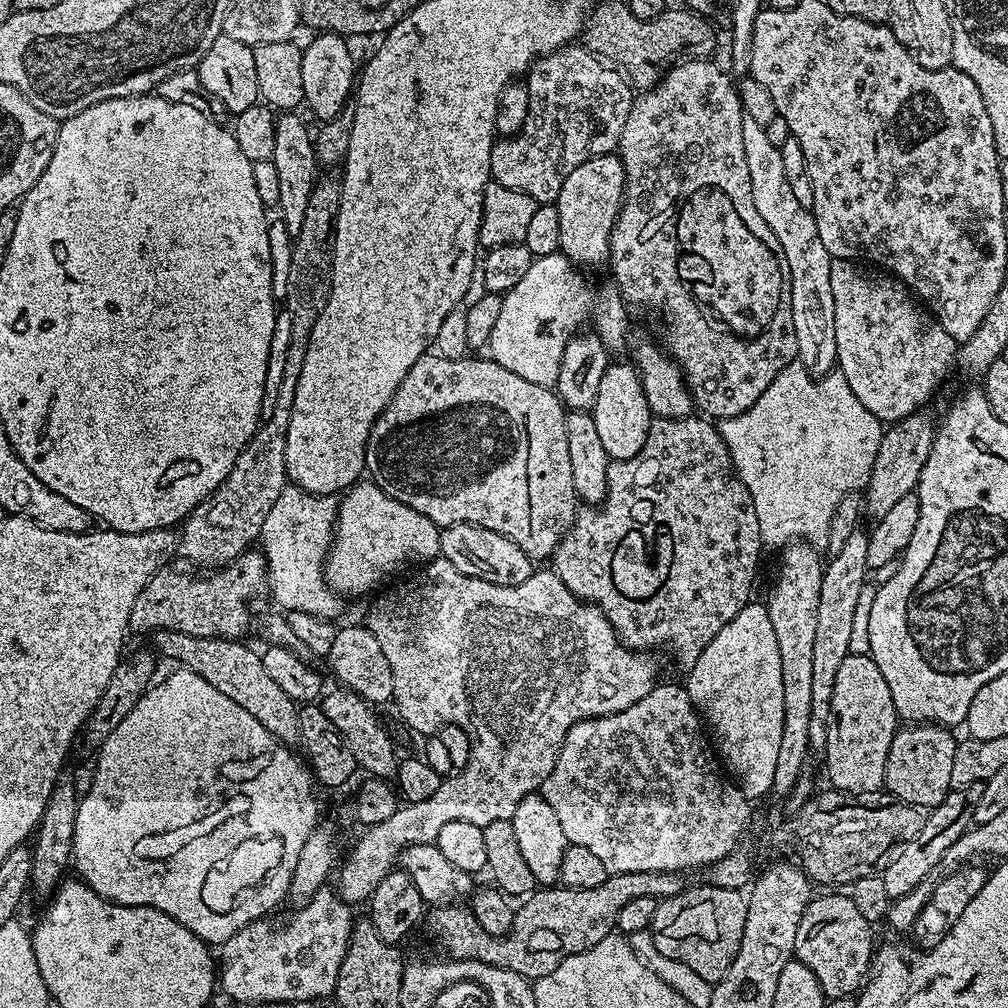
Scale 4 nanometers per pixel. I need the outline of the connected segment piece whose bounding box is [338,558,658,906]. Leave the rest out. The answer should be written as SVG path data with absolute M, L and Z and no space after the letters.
M442 558L429 560L427 564L417 567L413 572L416 573L406 577L401 584L383 589L385 592L369 606L368 620L366 620L370 634L374 634L374 638L378 638L378 646L382 646L382 651L386 653L386 659L390 661L390 674L394 674L394 694L392 695L394 705L396 704L397 710L400 711L401 718L414 731L424 732L423 734L436 734L439 733L443 724L458 722L458 716L454 718L454 704L474 704L474 712L476 712L476 714L472 714L474 736L468 737L474 742L480 740L482 744L474 744L474 748L470 748L470 758L466 762L466 766L455 774L441 779L438 791L431 798L426 798L426 802L401 803L400 809L391 818L386 818L386 822L369 824L361 831L364 833L357 838L356 845L349 850L345 860L343 857L338 868L338 876L340 872L340 886L338 885L340 899L351 906L357 906L363 900L364 903L371 901L374 890L378 890L378 882L382 882L382 878L386 878L386 874L397 867L400 852L415 844L435 844L438 830L442 830L442 826L446 826L446 822L474 822L474 826L483 829L490 822L511 820L518 802L522 802L522 798L526 798L531 792L537 791L550 774L550 770L554 770L560 747L570 726L583 720L592 720L595 716L609 716L615 712L626 710L626 706L634 706L634 702L646 698L646 694L650 694L650 690L655 688L658 683L655 655L638 652L636 649L627 648L625 644L620 643L616 638L616 631L610 626L610 622L604 617L599 606L595 603L582 601L573 592L566 590L566 586L551 570L533 571L532 576L526 578L526 582L522 582L522 586L498 586L494 582L482 582L482 578L470 578L466 574L454 570L454 566L450 566L450 562L446 562Z

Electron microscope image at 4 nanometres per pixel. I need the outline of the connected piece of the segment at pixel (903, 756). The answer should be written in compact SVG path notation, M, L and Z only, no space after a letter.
M912 722L897 731L894 742L890 742L890 754L886 758L884 771L884 788L897 800L905 800L907 804L915 804L918 808L931 810L937 808L946 798L950 790L950 770L954 766L957 737L952 737L943 724L931 722Z

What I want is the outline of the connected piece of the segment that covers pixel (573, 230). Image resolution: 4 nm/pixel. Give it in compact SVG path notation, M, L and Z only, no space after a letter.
M619 155L595 156L578 166L562 182L555 205L558 227L562 233L560 251L581 269L607 265L610 254L610 234L624 201L626 174Z

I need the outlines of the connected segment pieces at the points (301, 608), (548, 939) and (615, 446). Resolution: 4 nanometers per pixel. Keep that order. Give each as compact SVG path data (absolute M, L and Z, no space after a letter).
M288 483L278 494L258 544L268 563L268 592L285 613L314 614L323 620L335 621L340 612L341 597L324 579L324 562L336 530L340 500L336 496L319 496Z
M639 872L638 874L610 874L600 886L590 889L574 889L565 886L544 886L531 893L523 901L521 908L515 909L512 917L512 928L505 936L486 934L482 926L474 918L474 914L467 907L460 908L459 903L441 904L433 907L427 913L426 925L428 932L436 939L445 957L454 960L477 960L486 962L490 966L505 968L517 972L529 982L542 978L542 974L550 974L554 966L558 966L570 954L582 954L582 950L590 950L590 946L598 946L602 938L613 935L616 919L622 906L633 898L654 898L657 902L676 896L686 887L685 877L679 872Z
M609 363L606 374L602 374L602 383L598 385L598 402L594 402L590 411L609 461L629 460L634 458L634 454L638 454L638 450L642 450L654 413L646 402L640 373L631 363Z

